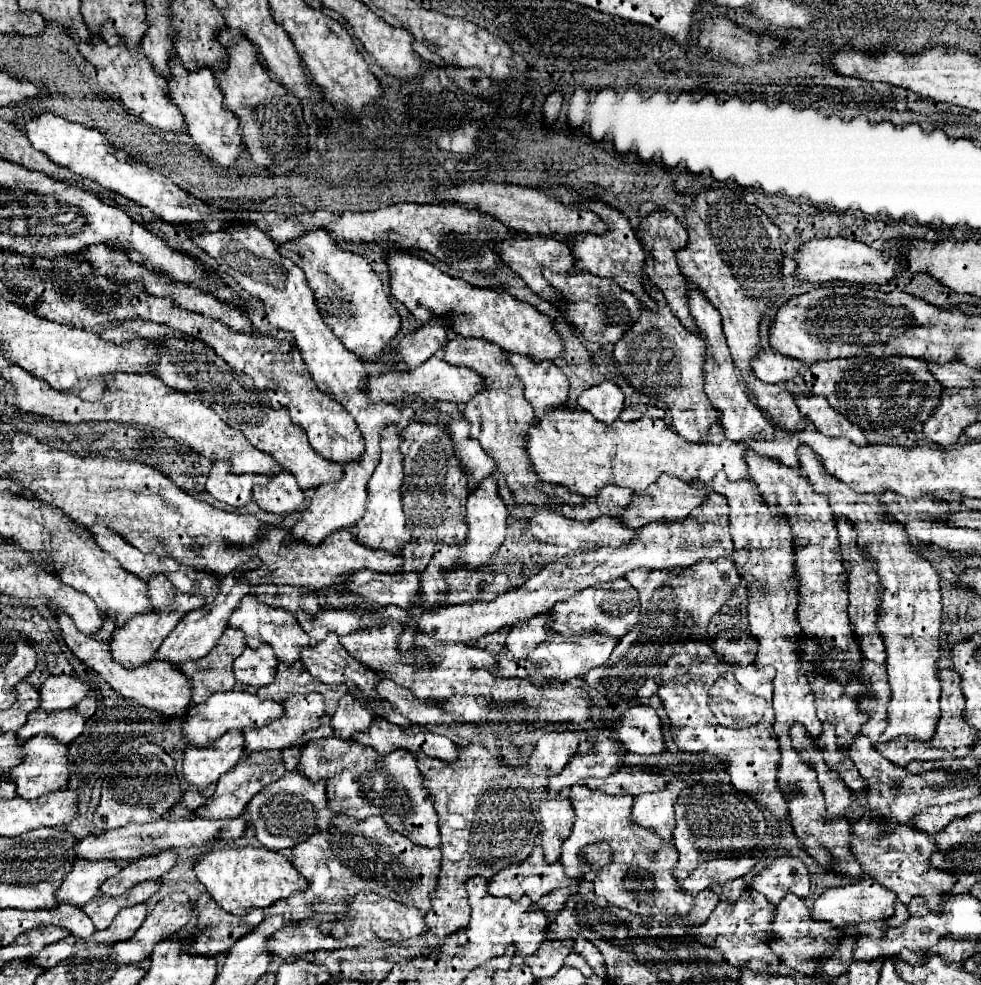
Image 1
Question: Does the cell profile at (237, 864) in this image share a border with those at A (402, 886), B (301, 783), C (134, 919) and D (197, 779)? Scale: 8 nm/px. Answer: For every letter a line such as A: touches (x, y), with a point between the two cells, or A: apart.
A: touches (295, 891)
B: touches (272, 850)
C: apart
D: apart

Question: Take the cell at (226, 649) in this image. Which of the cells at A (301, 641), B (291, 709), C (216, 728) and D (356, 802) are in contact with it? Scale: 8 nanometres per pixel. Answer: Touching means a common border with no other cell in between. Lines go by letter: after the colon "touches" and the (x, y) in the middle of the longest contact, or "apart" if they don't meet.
A: touches (242, 633)
B: apart
C: touches (211, 695)
D: apart

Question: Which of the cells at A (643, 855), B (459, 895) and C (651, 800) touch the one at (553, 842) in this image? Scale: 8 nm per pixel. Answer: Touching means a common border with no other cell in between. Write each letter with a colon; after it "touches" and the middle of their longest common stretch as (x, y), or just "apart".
A: touches (571, 825)
B: touches (539, 824)
C: apart

